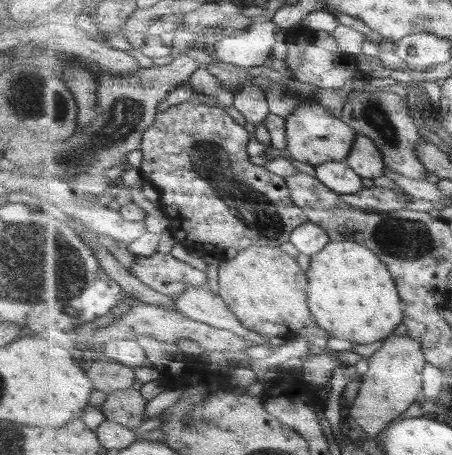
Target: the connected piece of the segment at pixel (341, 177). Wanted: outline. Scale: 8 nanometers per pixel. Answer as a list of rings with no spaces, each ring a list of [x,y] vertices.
[[[348,160],[331,161],[316,167],[316,177],[331,190],[342,194],[355,194],[365,189],[363,176],[350,165]]]

